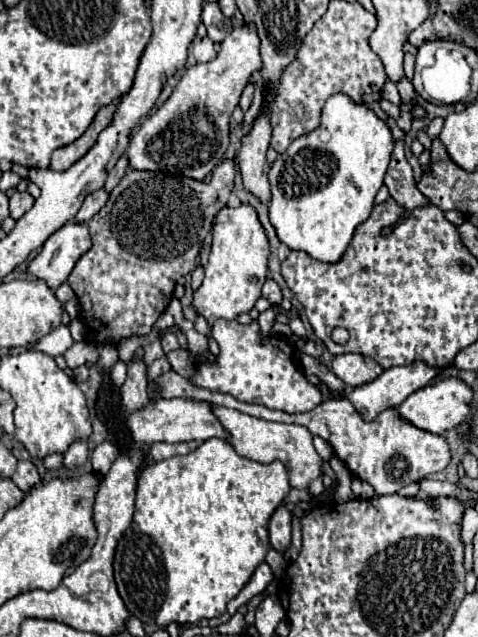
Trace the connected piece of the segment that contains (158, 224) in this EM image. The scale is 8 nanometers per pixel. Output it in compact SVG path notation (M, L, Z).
M223 160L219 166L215 166L211 182L199 182L193 178L171 176L161 172L127 170L117 188L109 194L109 202L101 208L99 214L95 214L95 218L91 218L89 232L93 238L93 246L79 258L79 262L67 278L81 304L79 318L85 324L87 342L119 344L119 340L123 340L125 336L147 334L151 330L153 322L167 308L177 280L193 272L197 264L195 260L201 250L201 242L209 234L215 214L227 204L227 198L233 190L233 178L233 160Z

